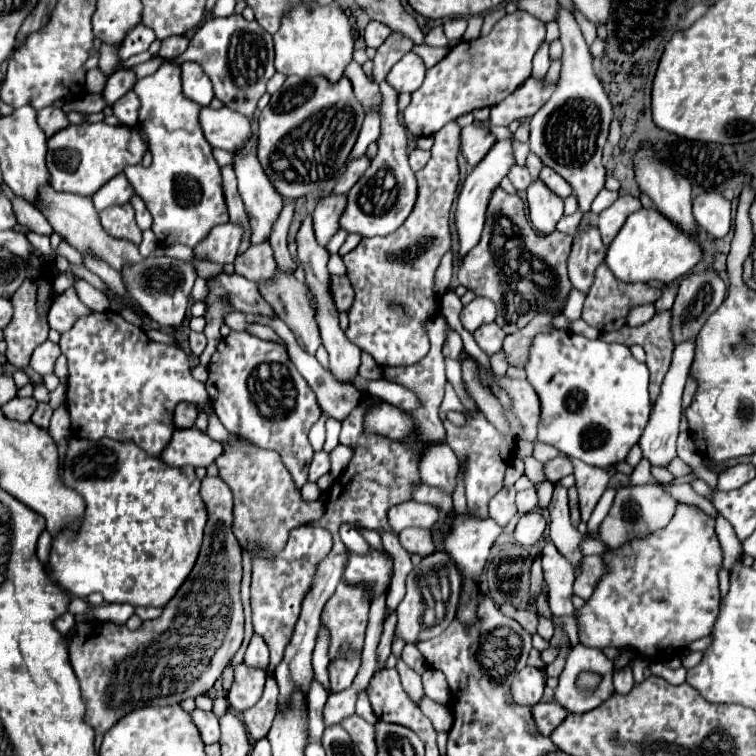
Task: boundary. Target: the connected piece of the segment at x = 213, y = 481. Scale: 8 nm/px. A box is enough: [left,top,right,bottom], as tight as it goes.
[66,477,244,735]

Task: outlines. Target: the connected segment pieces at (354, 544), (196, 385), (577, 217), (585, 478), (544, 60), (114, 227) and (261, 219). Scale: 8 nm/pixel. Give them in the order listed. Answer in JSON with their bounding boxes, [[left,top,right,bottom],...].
[[340,525,368,553],[60,311,208,457],[556,211,582,237],[568,457,610,521],[532,41,548,77],[100,205,142,245],[232,135,284,243]]

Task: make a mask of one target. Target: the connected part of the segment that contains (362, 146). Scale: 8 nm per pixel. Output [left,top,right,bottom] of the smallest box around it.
[348,113,380,161]

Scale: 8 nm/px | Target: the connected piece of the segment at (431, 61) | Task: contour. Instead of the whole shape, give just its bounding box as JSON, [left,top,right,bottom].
[412,43,448,67]

